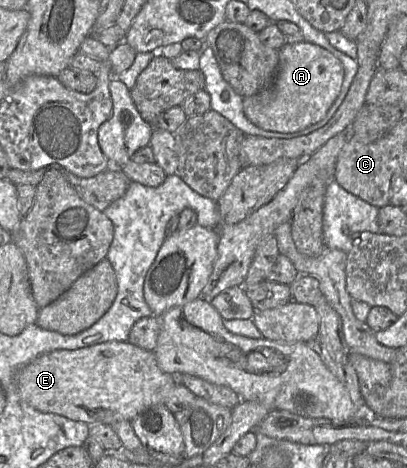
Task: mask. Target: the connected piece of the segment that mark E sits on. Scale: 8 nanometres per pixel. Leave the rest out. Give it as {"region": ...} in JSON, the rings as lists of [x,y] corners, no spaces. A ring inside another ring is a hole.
{"region":[[[108,341],[75,350],[42,354],[16,375],[21,399],[43,413],[54,413],[87,424],[115,425],[131,421],[150,406],[163,404],[178,377],[163,372],[154,351],[129,341]]]}

